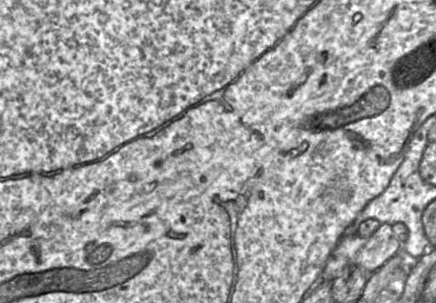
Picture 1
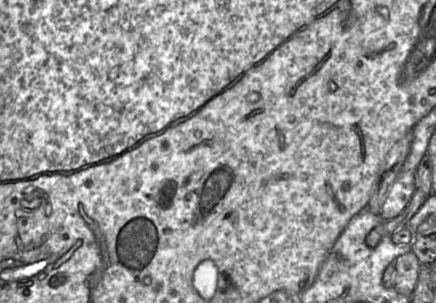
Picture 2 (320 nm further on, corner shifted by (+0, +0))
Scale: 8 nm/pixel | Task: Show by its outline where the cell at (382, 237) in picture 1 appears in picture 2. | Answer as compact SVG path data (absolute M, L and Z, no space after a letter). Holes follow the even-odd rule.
M401 170L389 189L382 206L381 217L391 220L405 209L416 190L416 171Z

